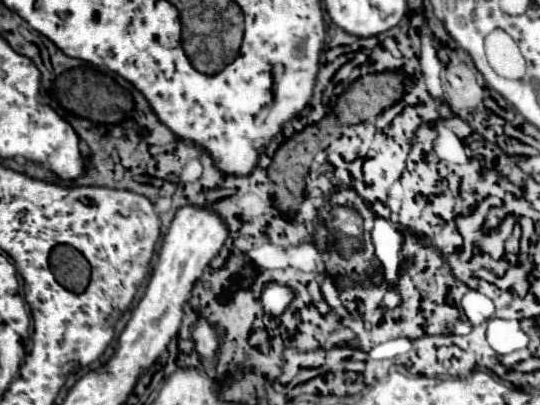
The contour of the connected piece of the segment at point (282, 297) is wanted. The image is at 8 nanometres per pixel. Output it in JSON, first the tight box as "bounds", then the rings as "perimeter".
{"bounds":[259,281,295,317],"perimeter":[[[277,281],[265,283],[261,297],[259,297],[263,311],[271,317],[279,317],[291,305],[293,299],[295,299],[295,291],[287,285],[277,283]]]}

